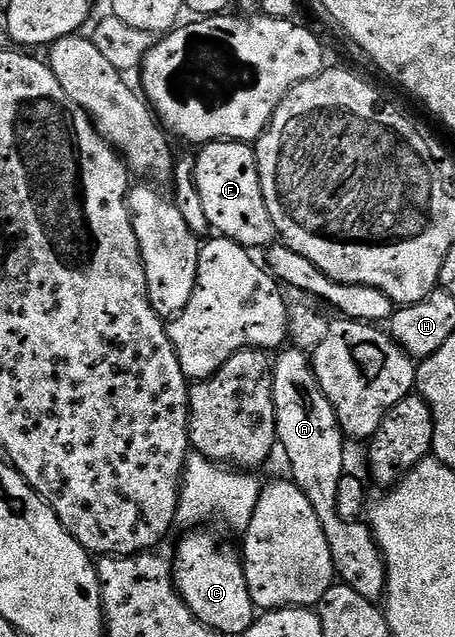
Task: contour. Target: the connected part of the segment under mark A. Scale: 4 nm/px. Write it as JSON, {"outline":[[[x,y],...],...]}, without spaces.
{"outline":[[[286,347],[273,358],[274,378],[272,379],[272,403],[276,411],[276,431],[278,432],[278,445],[280,453],[290,460],[289,480],[293,481],[304,495],[308,495],[308,503],[312,503],[312,511],[316,511],[316,519],[324,527],[324,539],[328,539],[328,551],[332,551],[332,563],[337,580],[343,585],[352,587],[356,595],[378,603],[386,595],[386,557],[378,546],[374,537],[374,530],[369,524],[362,521],[349,521],[340,519],[336,511],[336,494],[340,488],[340,479],[347,476],[346,469],[346,444],[347,438],[338,422],[336,411],[332,403],[324,395],[320,383],[314,374],[314,367],[307,350],[297,347]]]}

